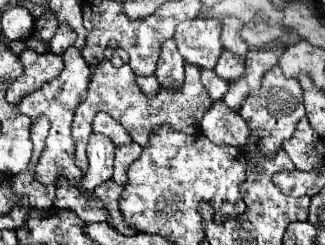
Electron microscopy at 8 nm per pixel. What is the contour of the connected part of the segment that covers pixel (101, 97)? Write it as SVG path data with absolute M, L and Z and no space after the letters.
M104 59L92 75L92 81L88 85L88 97L78 105L78 109L74 113L72 137L76 141L76 165L82 171L86 171L88 167L86 147L92 133L92 120L94 115L100 113L100 111L104 111L112 119L116 119L130 133L130 137L142 147L148 143L148 135L164 123L172 125L174 131L184 131L188 135L196 135L200 131L200 121L212 105L212 101L208 101L208 93L206 93L202 81L200 81L200 67L186 63L186 81L184 81L184 85L180 89L174 89L174 91L172 89L160 89L158 95L160 97L154 97L154 99L144 97L144 93L136 85L136 75L134 75L134 71L130 69L128 63L124 63L118 69L108 59Z

